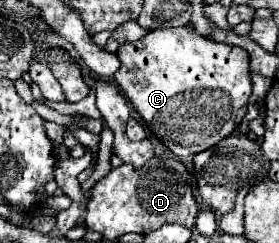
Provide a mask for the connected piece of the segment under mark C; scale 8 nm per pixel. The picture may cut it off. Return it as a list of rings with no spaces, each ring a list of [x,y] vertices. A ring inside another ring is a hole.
[[[166,27],[148,31],[140,41],[124,43],[116,51],[122,67],[114,79],[128,103],[138,111],[148,129],[180,159],[192,157],[210,149],[224,137],[228,137],[244,119],[248,111],[248,99],[252,95],[248,55],[242,47],[230,47],[202,37],[190,27]]]

